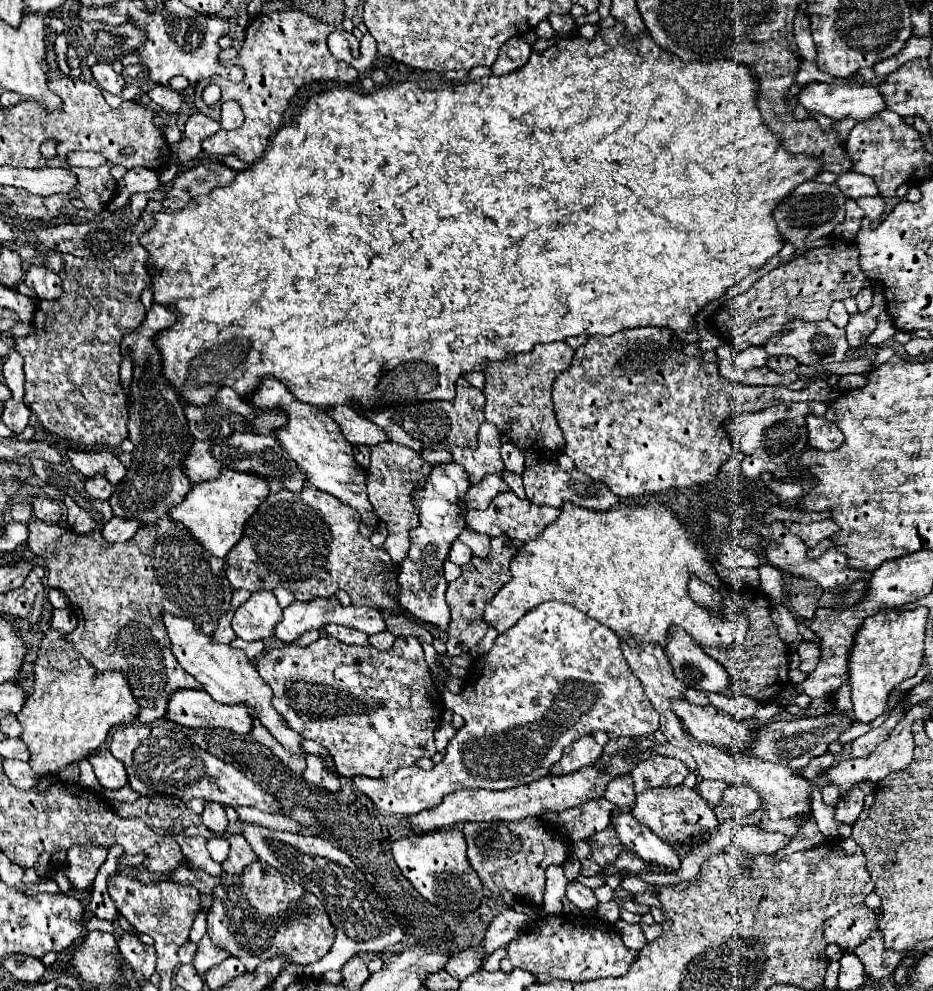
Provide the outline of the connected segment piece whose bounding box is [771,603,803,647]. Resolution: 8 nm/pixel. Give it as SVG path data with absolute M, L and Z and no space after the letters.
M773 603L771 605L771 619L775 621L775 625L779 627L779 637L783 639L783 643L787 647L797 647L803 637L799 635L799 629L797 629L797 621L795 617L787 611L785 605L781 603Z

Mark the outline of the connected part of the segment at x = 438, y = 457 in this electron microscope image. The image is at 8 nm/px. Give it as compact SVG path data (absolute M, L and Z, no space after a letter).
M423 451L421 457L427 461L427 463L443 463L443 461L451 461L451 453L449 451Z

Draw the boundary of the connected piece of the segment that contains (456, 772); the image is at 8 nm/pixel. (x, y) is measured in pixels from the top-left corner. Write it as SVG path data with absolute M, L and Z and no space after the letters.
M545 601L539 607L533 607L509 631L501 633L491 651L475 659L461 693L453 695L445 691L443 703L453 713L459 713L465 719L465 725L449 741L441 763L431 771L411 765L397 769L393 775L383 779L351 779L353 787L367 795L379 811L415 815L417 811L437 807L443 795L459 791L461 787L503 791L533 783L547 777L553 763L561 759L563 749L585 735L605 731L615 733L617 737L649 737L659 729L659 713L651 707L649 699L643 695L639 679L625 663L617 635L597 619L591 619L579 609L559 601Z

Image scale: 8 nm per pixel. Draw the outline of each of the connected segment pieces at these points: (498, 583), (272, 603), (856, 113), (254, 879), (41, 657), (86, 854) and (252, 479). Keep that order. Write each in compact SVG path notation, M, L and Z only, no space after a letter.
M493 537L491 551L487 557L479 559L471 555L471 561L461 565L459 579L449 583L447 589L447 605L451 607L451 623L449 623L449 641L447 641L447 657L461 655L465 649L475 647L483 635L487 633L487 621L483 619L485 605L497 595L497 591L511 579L509 561L517 555L517 547L511 543L509 537Z
M255 591L233 615L233 631L245 641L273 637L273 627L281 621L281 607L273 591Z
M811 83L801 89L799 103L811 111L839 119L855 119L867 121L879 111L887 109L885 99L877 87L871 85L849 85L849 83Z
M181 833L173 837L189 863L201 869L213 869L213 875L221 875L221 883L213 889L213 905L207 913L207 933L219 947L239 957L247 971L253 971L259 963L277 955L285 955L297 965L309 965L331 949L335 929L329 915L319 899L299 883L291 881L265 861L249 865L239 875L225 875L223 867L211 859L205 837L185 837Z
M17 625L17 629L23 635L45 635L33 667L33 693L19 711L23 725L21 739L31 751L29 765L37 775L57 773L97 751L105 743L111 727L131 723L139 715L139 703L121 671L97 673L59 629L49 627L47 631L39 631L33 625Z
M75 845L67 851L67 869L63 871L77 891L85 891L93 885L95 875L107 857L107 851L109 847L89 845Z
M221 469L219 479L203 481L191 487L187 493L187 499L179 503L179 507L173 507L169 513L175 521L181 521L189 533L215 557L225 557L235 543L243 537L243 527L247 519L257 511L257 507L267 499L269 495L269 481L255 475L255 473L243 473L243 471L231 471Z

